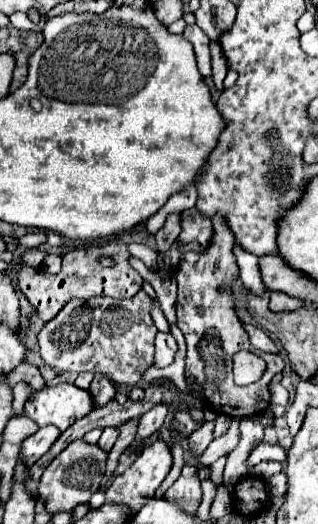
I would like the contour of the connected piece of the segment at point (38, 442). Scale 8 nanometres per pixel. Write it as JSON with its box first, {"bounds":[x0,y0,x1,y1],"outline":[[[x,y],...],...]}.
{"bounds":[18,426,60,466],"outline":[[[54,426],[40,428],[36,434],[32,434],[30,438],[26,438],[22,442],[18,458],[26,458],[26,466],[32,466],[40,456],[44,456],[48,452],[48,448],[54,444],[54,440],[58,436],[60,436],[60,432],[54,430]]]}

